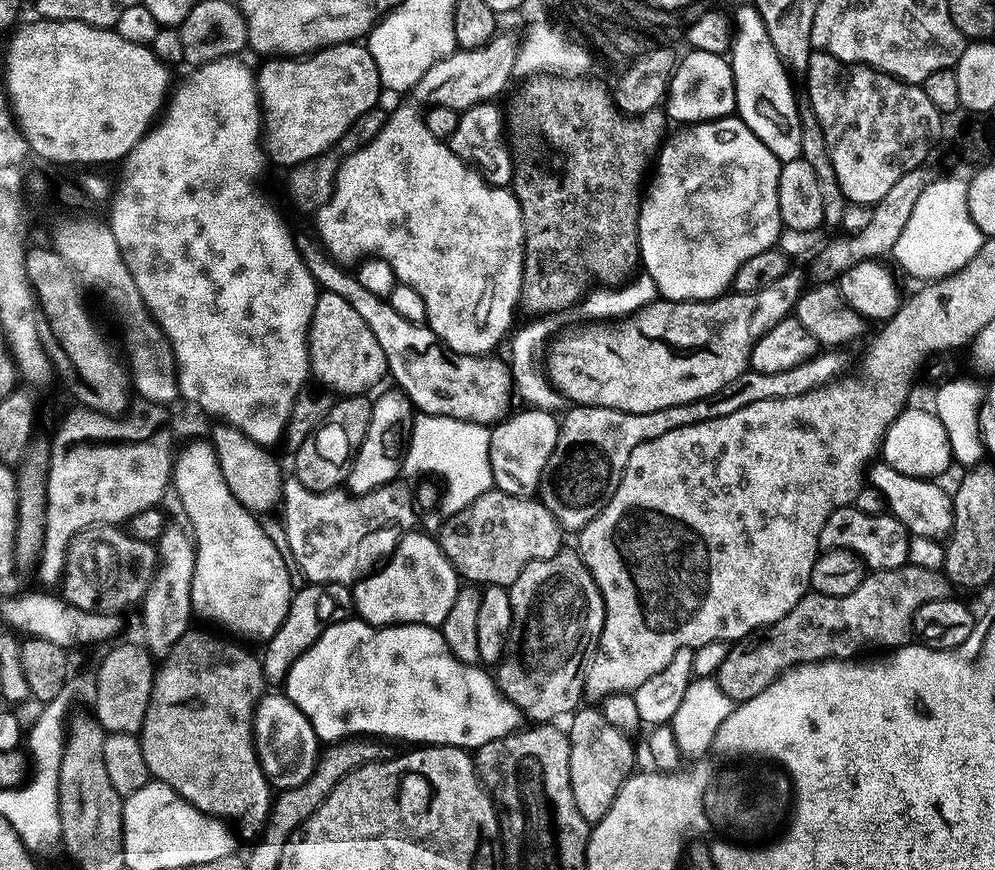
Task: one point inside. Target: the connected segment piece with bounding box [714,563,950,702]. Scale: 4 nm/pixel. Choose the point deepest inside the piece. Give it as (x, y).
(879, 614)

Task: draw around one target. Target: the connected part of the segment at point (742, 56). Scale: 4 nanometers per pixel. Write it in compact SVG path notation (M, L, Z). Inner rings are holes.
M755 7L737 10L731 52L730 63L736 83L735 115L781 162L801 159L800 108L792 93L793 77L778 58L774 42L770 42L770 34L766 34L766 26Z

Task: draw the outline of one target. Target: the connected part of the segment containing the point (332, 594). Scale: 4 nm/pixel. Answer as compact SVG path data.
M311 582L297 587L292 594L289 610L278 630L263 645L262 663L264 679L276 686L288 675L290 666L320 637L324 629L349 619L353 615L352 590L346 584L313 584Z

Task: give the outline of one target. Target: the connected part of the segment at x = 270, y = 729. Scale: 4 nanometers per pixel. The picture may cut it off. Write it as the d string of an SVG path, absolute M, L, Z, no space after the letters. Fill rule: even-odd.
M272 690L261 697L252 728L256 756L273 789L297 788L312 777L322 751L321 741L317 740L314 726L310 726L306 714L302 714L302 710L298 710L283 691Z

